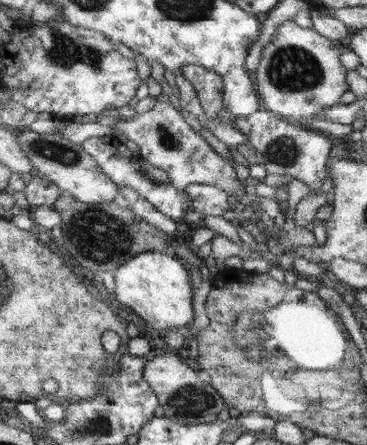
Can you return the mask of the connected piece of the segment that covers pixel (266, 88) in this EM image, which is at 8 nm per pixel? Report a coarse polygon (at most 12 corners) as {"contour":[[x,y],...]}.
{"contour":[[279,24],[252,73],[268,111],[321,118],[350,90],[342,48]]}

